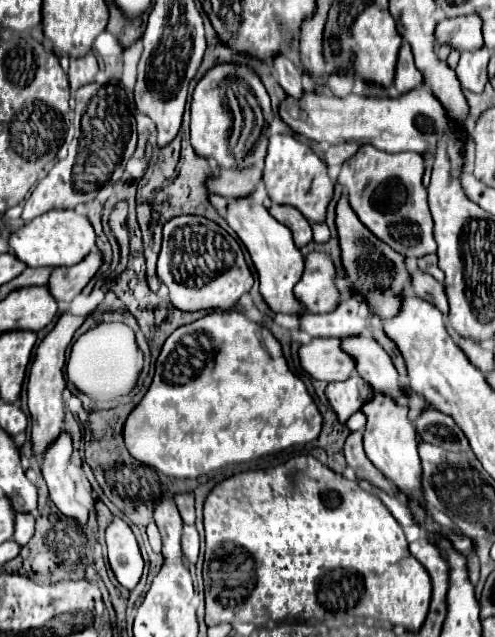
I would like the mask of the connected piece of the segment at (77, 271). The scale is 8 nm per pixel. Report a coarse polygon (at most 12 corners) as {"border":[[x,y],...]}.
{"border":[[94,249],[78,265],[54,269],[56,301],[70,303],[104,263]]}

